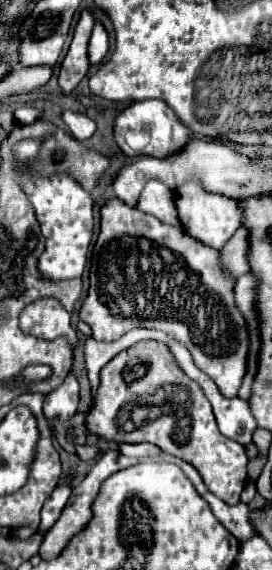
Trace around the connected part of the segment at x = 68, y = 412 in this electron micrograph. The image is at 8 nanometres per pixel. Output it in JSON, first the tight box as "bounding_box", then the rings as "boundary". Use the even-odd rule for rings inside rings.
{"bounding_box":[44,373,78,421],"boundary":[[[68,373],[66,381],[46,397],[44,415],[50,421],[56,419],[58,415],[62,415],[60,419],[70,419],[76,413],[76,407],[78,407],[78,381],[74,373]]]}

